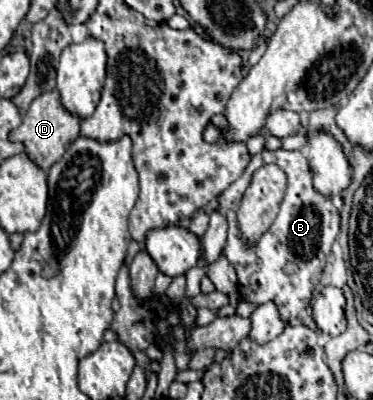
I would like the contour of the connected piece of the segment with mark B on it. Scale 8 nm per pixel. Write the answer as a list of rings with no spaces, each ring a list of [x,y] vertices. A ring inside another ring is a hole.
[[[262,150],[256,154],[244,174],[220,194],[220,208],[218,208],[226,218],[228,218],[228,242],[224,246],[226,258],[234,264],[236,274],[238,274],[238,286],[240,286],[240,296],[248,302],[254,304],[264,304],[264,302],[276,302],[280,316],[288,322],[300,314],[302,308],[310,304],[312,292],[314,292],[314,282],[322,274],[322,258],[330,254],[332,242],[336,240],[340,232],[340,214],[334,208],[330,198],[324,198],[316,194],[312,186],[312,174],[308,168],[308,158],[302,152],[286,152],[286,150],[276,150],[268,152]],[[264,164],[276,164],[286,172],[288,184],[284,192],[284,200],[280,202],[280,212],[272,226],[260,236],[260,240],[248,244],[238,228],[238,206],[244,196],[244,190],[252,182],[252,174],[260,170]],[[292,264],[292,270],[286,272],[286,266]]]

